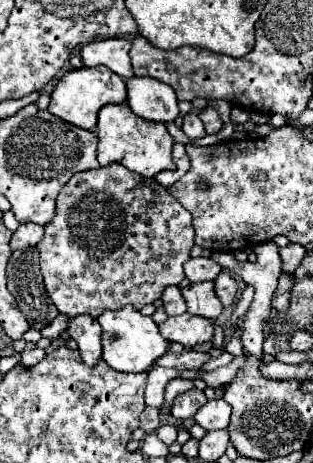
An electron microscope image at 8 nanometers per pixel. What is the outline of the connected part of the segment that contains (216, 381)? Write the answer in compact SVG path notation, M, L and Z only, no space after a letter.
M243 355L236 357L229 365L220 367L212 372L197 370L197 373L207 386L217 388L227 385L241 367L243 367Z

